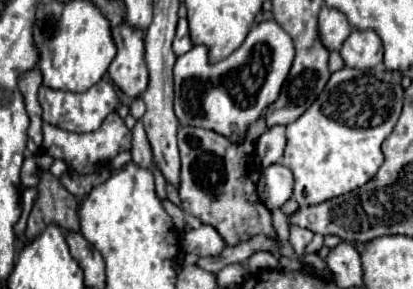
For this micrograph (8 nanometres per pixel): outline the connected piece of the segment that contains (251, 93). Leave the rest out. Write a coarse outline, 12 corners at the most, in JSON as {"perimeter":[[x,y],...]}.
{"perimeter":[[255,25],[215,65],[193,47],[173,67],[183,127],[241,141],[277,99],[293,41]]}

